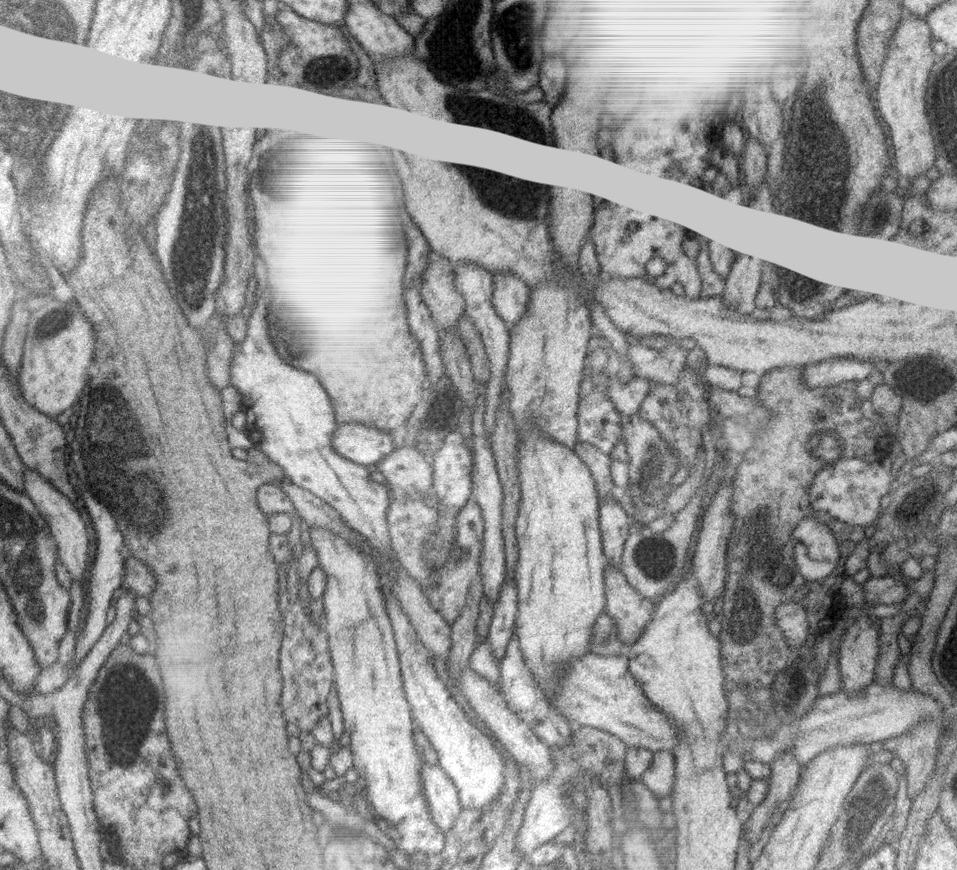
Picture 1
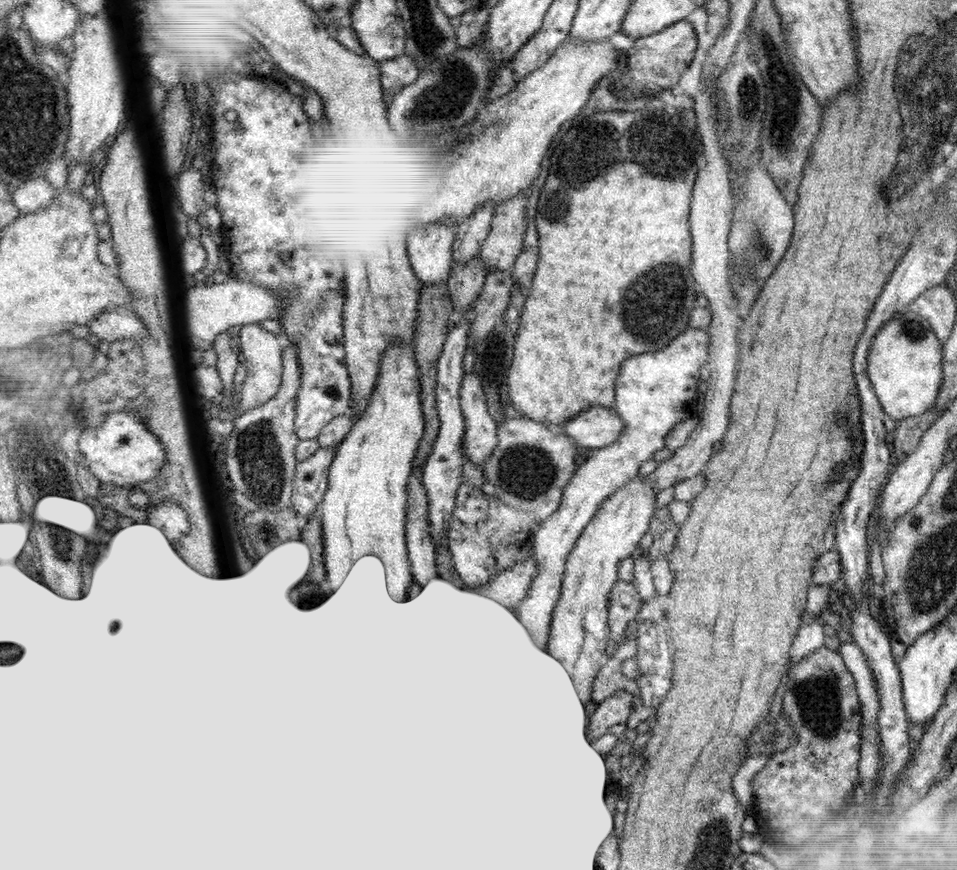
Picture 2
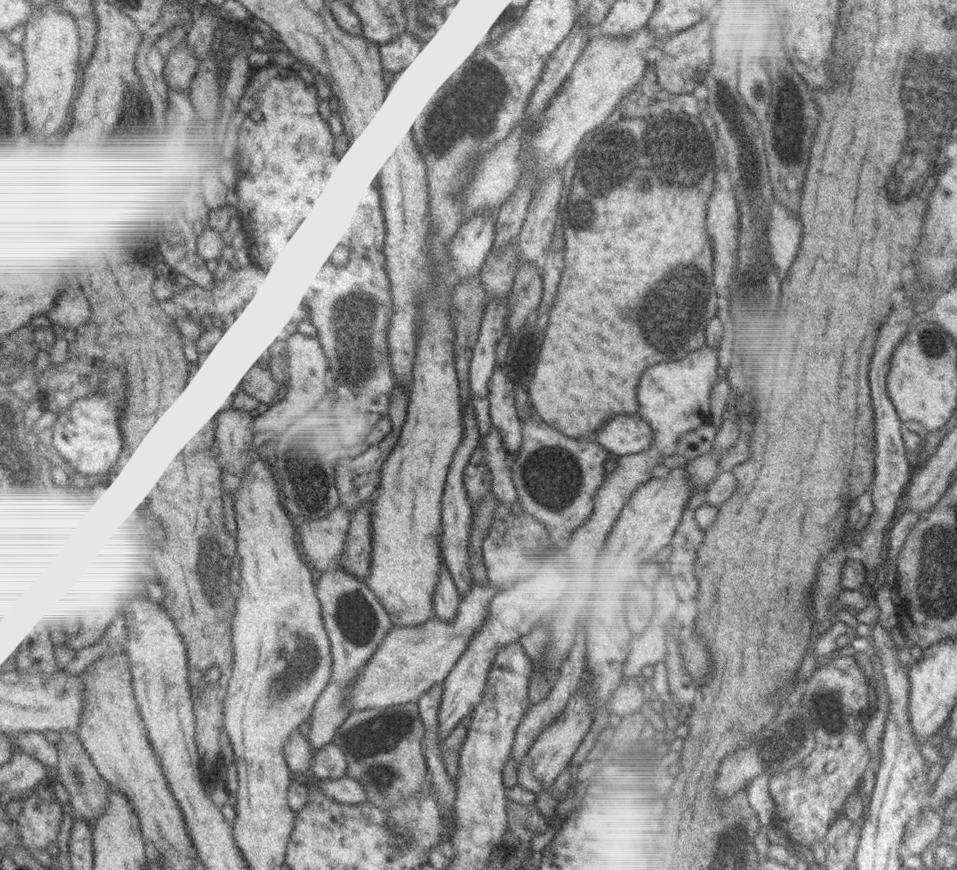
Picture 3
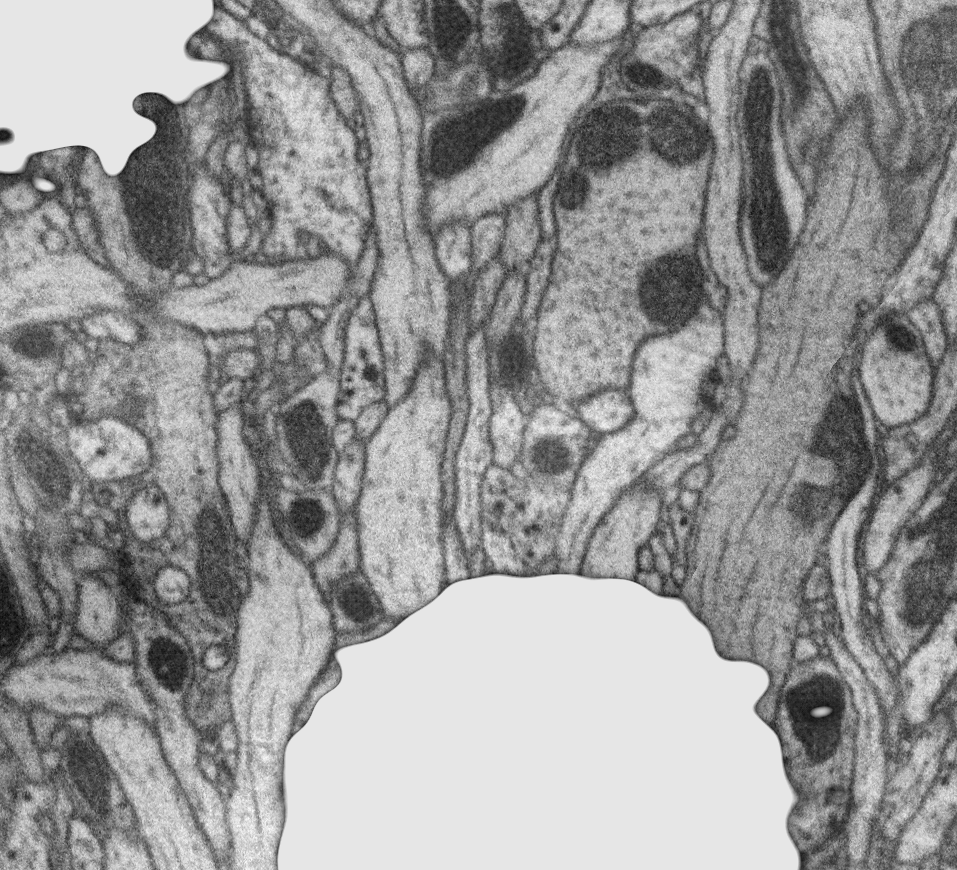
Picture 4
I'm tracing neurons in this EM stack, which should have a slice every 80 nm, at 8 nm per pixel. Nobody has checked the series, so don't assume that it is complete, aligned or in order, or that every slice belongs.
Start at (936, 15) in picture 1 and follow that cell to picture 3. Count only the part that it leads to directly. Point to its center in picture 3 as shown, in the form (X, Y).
(2, 8)

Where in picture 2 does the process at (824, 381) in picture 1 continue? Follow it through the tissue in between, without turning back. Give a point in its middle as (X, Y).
(117, 324)

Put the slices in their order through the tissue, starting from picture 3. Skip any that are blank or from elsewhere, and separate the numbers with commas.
3, 2, 4, 1

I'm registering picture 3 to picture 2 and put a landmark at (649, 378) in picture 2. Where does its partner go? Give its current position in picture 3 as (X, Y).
(667, 386)

